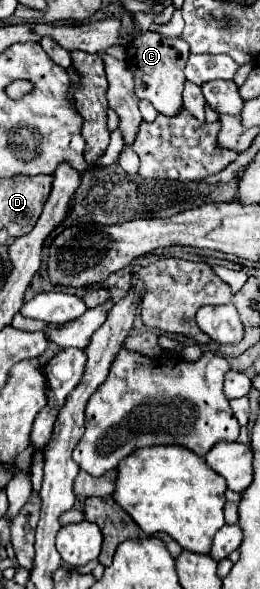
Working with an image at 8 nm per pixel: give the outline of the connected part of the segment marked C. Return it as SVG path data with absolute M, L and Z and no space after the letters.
M155 32L139 34L127 46L127 66L135 78L135 94L139 100L149 100L159 114L175 116L183 108L183 68L189 58L189 44L183 38L163 38Z

